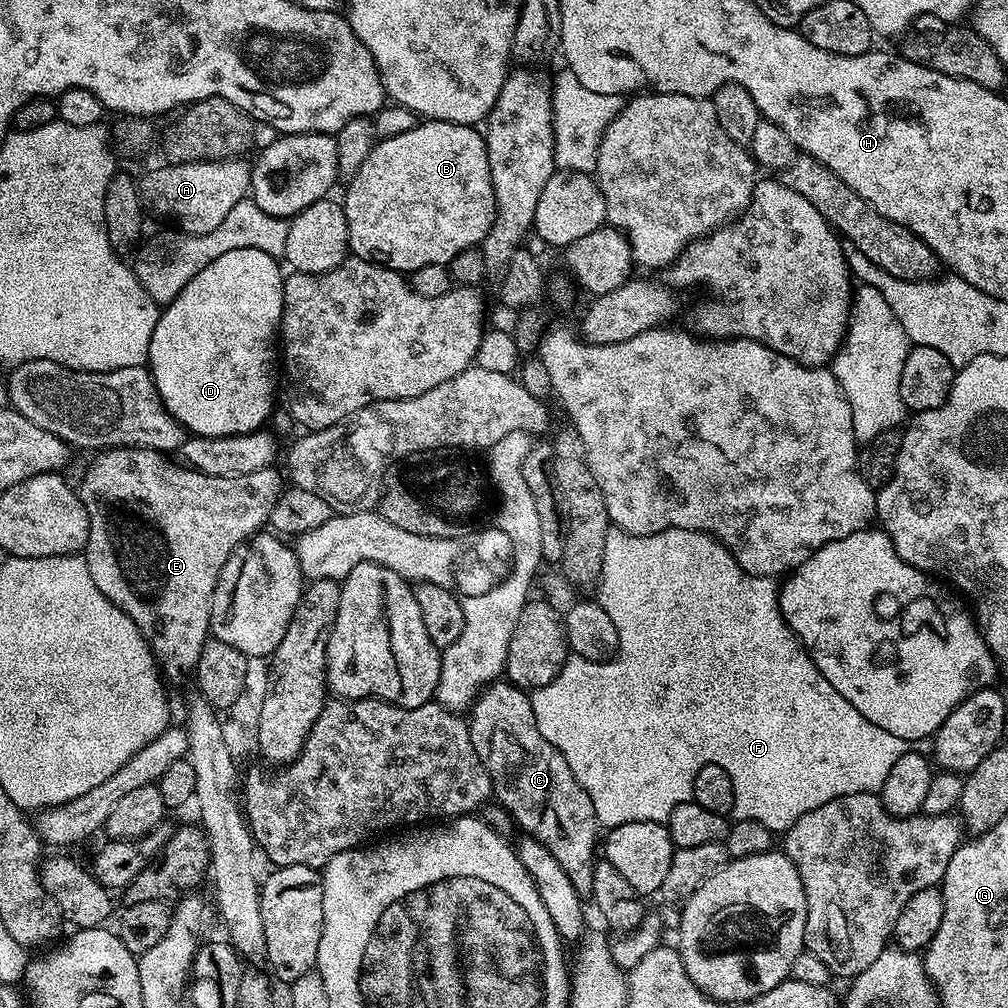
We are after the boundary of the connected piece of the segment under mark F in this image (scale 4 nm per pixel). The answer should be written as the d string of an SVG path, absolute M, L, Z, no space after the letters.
M609 527L606 534L606 554L602 554L602 570L598 589L598 603L610 614L614 622L614 630L618 630L619 650L607 663L587 660L581 656L569 658L562 666L560 673L548 684L535 689L531 693L532 709L538 730L546 742L553 744L566 758L574 778L586 790L590 802L594 806L596 823L601 829L617 828L626 822L666 822L674 810L674 806L682 806L692 799L694 778L698 770L707 764L717 764L730 774L734 782L734 806L731 815L736 820L760 820L774 834L788 831L798 818L818 810L826 802L834 798L842 798L859 792L876 792L884 784L886 774L894 767L894 762L909 751L909 741L898 738L898 734L890 734L890 730L882 730L882 726L874 726L814 666L812 656L804 649L800 639L790 630L784 621L780 609L780 593L775 579L766 576L752 576L738 567L732 553L714 536L706 532L695 532L685 528L662 530L653 536L631 536L621 528Z

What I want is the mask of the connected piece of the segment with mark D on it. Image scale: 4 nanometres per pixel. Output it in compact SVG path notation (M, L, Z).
M240 249L228 254L222 254L210 262L204 269L198 270L186 282L184 289L166 304L160 313L160 320L154 326L154 334L150 338L148 364L152 373L152 381L165 410L173 416L182 427L193 436L209 436L222 438L223 436L241 436L247 432L261 431L271 421L276 404L276 368L278 372L278 333L282 328L284 318L284 282L285 273L280 273L281 261L275 256L266 254L266 250Z

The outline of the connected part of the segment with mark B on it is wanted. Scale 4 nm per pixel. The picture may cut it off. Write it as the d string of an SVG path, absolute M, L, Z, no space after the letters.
M425 119L417 122L413 128L406 130L406 134L394 134L394 138L383 138L372 145L366 162L347 181L348 193L342 197L342 205L349 226L348 247L353 257L361 260L373 260L375 263L383 264L386 268L395 268L401 274L411 274L424 266L435 264L451 265L452 259L462 254L467 248L483 245L484 239L488 237L494 225L497 223L496 199L494 198L494 186L490 178L490 162L488 161L488 142L483 135L480 136L471 124L455 124L445 120Z

